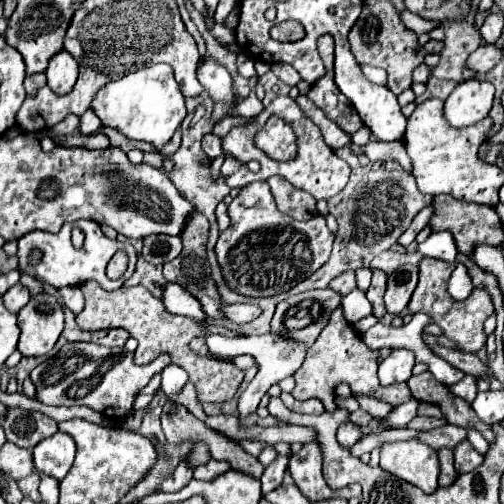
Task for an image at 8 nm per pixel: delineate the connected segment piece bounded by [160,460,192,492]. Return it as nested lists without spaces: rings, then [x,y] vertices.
[[[180,460],[176,472],[174,472],[168,480],[164,480],[164,482],[160,484],[160,490],[164,490],[164,492],[178,492],[178,490],[184,488],[190,480],[192,480],[192,468],[188,466],[186,460]]]

